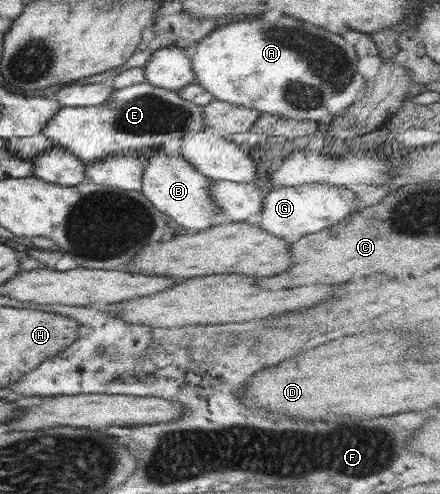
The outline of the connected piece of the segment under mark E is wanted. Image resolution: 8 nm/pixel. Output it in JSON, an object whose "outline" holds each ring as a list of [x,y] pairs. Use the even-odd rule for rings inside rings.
{"outline":[[[147,82],[138,84],[115,90],[115,93],[101,105],[62,107],[43,126],[40,133],[46,135],[54,143],[54,147],[68,149],[77,159],[89,164],[94,160],[115,155],[115,151],[119,153],[119,151],[129,151],[131,147],[141,149],[147,145],[149,147],[158,146],[169,139],[181,139],[183,134],[199,133],[208,129],[204,120],[203,106],[183,100],[177,91],[157,88]]]}

